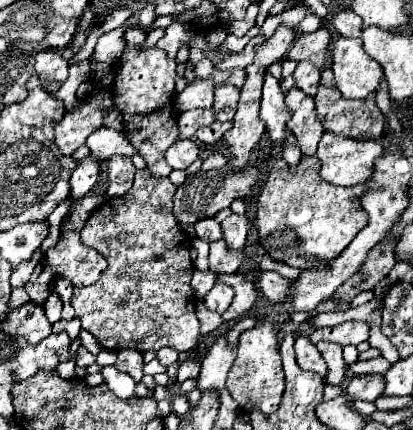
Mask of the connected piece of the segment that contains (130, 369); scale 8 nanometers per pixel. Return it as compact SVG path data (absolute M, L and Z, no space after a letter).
M121 349L121 351L117 353L115 367L117 367L119 371L123 371L123 373L129 373L129 375L135 379L135 383L139 383L141 377L143 377L143 365L145 365L145 363L143 363L143 357L141 357L139 351Z

